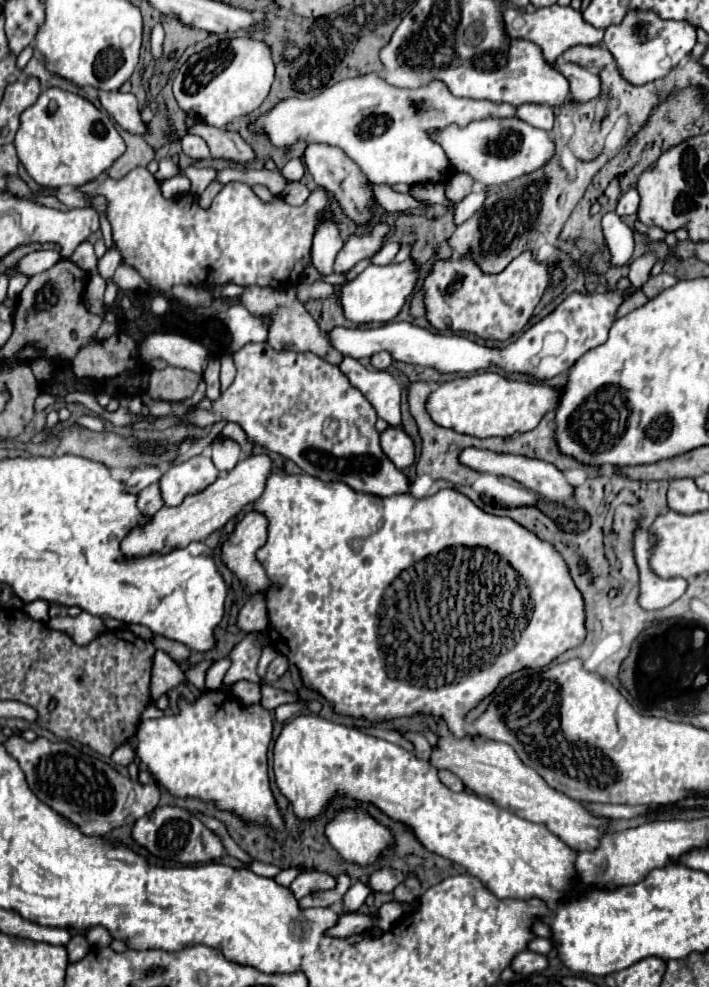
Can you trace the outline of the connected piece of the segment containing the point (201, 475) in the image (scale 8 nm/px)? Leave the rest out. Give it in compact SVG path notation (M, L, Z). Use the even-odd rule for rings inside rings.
M198 454L182 464L174 464L160 478L160 490L166 506L178 506L186 494L196 494L218 478L212 458Z

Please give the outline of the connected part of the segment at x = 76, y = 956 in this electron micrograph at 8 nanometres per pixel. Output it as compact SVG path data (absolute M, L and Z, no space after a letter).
M74 934L70 938L70 942L66 944L68 948L68 960L74 962L74 960L80 960L82 956L86 956L86 952L90 952L90 944L86 942L86 938L82 934Z

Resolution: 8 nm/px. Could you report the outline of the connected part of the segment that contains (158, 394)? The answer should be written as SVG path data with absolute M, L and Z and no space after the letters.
M166 366L164 370L154 370L150 374L148 394L154 400L186 400L194 394L200 380L202 376L196 372Z

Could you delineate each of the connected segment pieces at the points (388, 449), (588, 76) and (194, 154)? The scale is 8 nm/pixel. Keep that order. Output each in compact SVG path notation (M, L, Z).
M388 426L382 434L380 434L380 444L384 454L394 462L396 468L406 470L414 464L414 442L412 438L398 426Z
M552 62L550 64L554 70L558 70L570 84L570 98L574 102L584 102L584 100L590 100L594 96L598 96L600 92L600 78L598 78L598 72L596 70L588 70L588 68L582 68L578 64L570 64L570 62Z
M186 134L186 136L182 136L180 144L182 144L184 154L188 154L192 160L202 160L202 158L208 158L210 156L210 148L208 148L206 140L200 138L200 136Z

